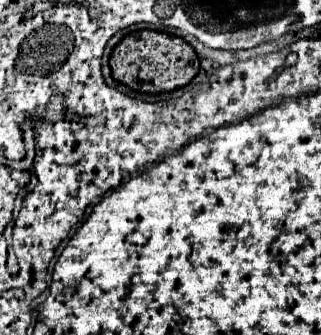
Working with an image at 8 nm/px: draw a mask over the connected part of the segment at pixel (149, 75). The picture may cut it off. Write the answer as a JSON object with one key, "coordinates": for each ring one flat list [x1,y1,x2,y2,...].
{"coordinates":[[142,29,142,31,128,33,114,47,112,57,110,57,110,67,112,67,114,79,124,83,132,91,166,93,166,91,174,91,174,89,188,85,200,69,200,59,194,47,186,43,182,37]]}

